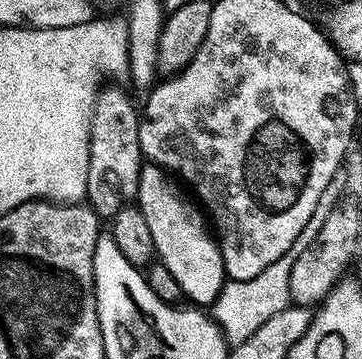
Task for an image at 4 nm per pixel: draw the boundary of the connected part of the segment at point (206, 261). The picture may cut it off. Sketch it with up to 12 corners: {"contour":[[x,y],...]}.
{"contour":[[141,166],[135,202],[159,262],[193,304],[226,282],[205,212],[162,167]]}

